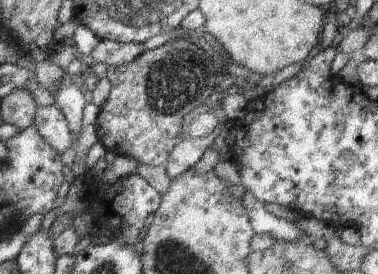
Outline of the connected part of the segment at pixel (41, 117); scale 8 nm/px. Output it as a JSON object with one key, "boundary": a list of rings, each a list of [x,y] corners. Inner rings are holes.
{"boundary":[[[57,105],[38,106],[33,124],[43,139],[60,154],[71,147],[75,149],[76,141],[72,138],[64,113]]]}

